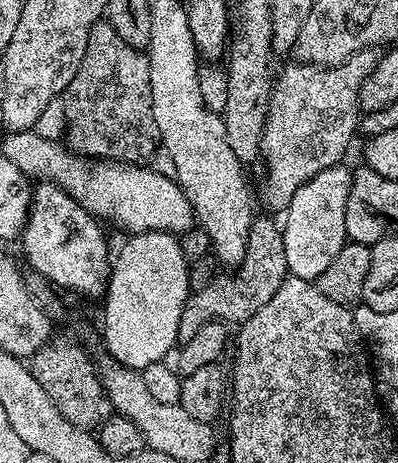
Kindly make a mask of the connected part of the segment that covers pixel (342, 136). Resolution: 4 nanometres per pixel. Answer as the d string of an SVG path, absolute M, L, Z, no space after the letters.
M364 49L361 53L356 53L354 56L352 56L350 59L346 59L344 62L342 62L340 65L330 65L327 67L321 67L319 65L310 65L307 63L295 63L296 65L288 65L285 67L284 70L277 72L275 74L274 80L272 82L272 94L270 95L270 99L268 100L268 115L266 119L266 123L264 124L264 138L262 139L261 143L261 152L262 152L262 162L264 161L264 182L260 185L260 197L262 200L264 200L264 205L268 209L280 209L280 211L287 210L288 204L290 203L290 199L294 199L294 191L298 191L298 187L302 187L306 183L310 183L310 179L314 179L314 175L318 175L320 171L326 171L330 167L334 167L335 165L341 164L345 160L344 158L344 152L348 149L348 144L352 141L352 136L355 135L356 129L358 133L358 126L361 124L362 121L362 110L360 108L360 92L362 91L362 87L364 86L364 80L368 76L372 74L374 71L374 67L376 66L376 62L378 60L377 54L375 54L372 49Z

